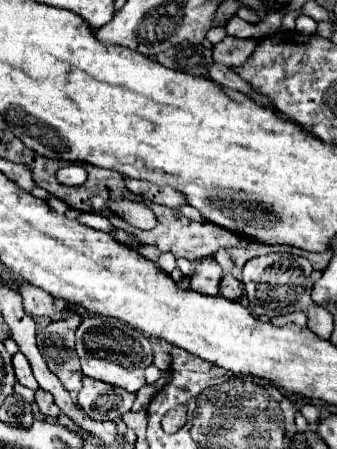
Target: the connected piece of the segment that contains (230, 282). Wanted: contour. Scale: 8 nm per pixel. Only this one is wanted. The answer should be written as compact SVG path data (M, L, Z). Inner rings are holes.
M225 275L219 285L219 295L227 297L227 299L239 299L243 295L243 287L241 287L239 279L233 275Z

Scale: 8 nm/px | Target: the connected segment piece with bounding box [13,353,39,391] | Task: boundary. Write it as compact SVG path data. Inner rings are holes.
M15 353L15 355L13 355L13 369L15 369L17 381L19 381L23 387L29 387L29 389L33 389L33 391L39 389L35 377L33 377L31 365L29 365L29 361L25 361L25 357L21 357L21 353Z

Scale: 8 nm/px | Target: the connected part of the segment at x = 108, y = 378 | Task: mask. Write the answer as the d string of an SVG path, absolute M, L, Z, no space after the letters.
M87 317L77 329L77 355L83 367L83 375L119 385L127 391L139 391L145 385L143 371L153 363L151 341L137 329L113 321L113 317Z

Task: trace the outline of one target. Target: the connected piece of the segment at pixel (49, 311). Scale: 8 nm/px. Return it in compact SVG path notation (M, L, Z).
M29 283L19 285L19 293L23 297L23 307L27 315L33 317L49 317L49 319L63 319L71 313L67 301L53 299L49 293L43 289L37 289Z

